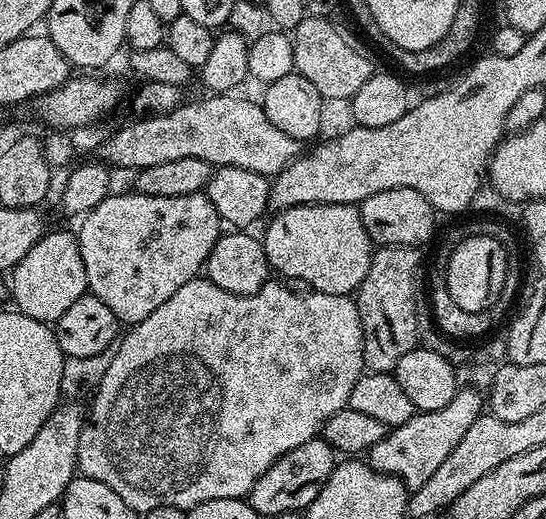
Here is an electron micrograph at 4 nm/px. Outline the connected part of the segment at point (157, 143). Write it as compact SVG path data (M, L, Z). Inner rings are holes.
M210 93L205 96L207 99L179 102L164 115L135 118L135 123L124 124L103 141L101 162L134 173L152 165L164 165L164 161L180 161L180 157L200 157L200 161L208 161L215 168L239 167L267 177L276 176L303 154L303 144L276 129L262 111L261 102L254 100L253 103L240 96Z

